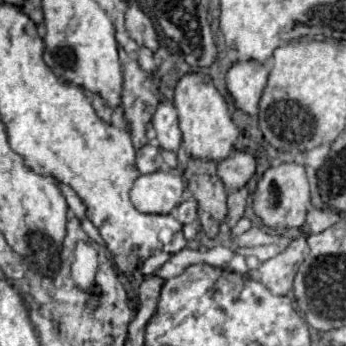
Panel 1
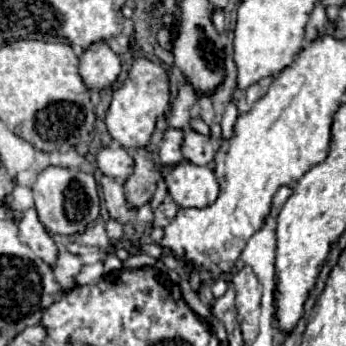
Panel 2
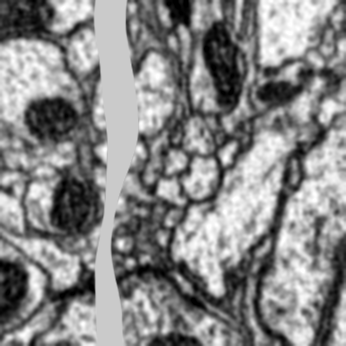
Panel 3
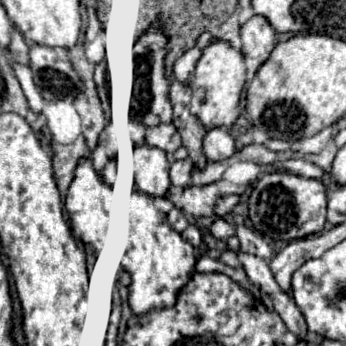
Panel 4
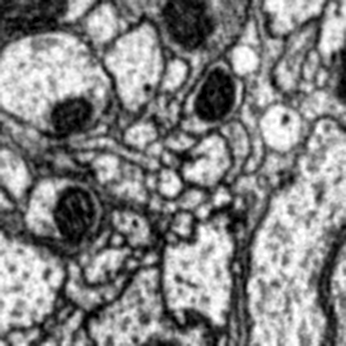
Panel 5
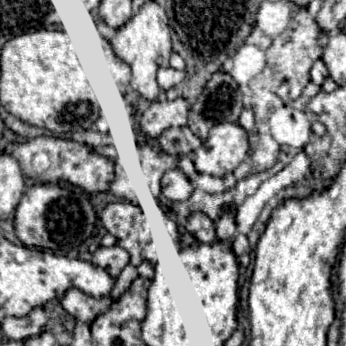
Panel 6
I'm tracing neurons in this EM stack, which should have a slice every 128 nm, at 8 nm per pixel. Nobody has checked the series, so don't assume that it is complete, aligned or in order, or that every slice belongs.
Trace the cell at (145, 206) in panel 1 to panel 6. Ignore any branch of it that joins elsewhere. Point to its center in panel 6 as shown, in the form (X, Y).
(228, 146)

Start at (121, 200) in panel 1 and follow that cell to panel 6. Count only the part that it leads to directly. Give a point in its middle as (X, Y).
(204, 292)

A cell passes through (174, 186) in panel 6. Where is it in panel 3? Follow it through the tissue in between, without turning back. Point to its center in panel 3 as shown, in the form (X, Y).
(177, 161)

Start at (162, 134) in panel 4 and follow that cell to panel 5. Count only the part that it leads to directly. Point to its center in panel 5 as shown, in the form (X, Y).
(177, 141)

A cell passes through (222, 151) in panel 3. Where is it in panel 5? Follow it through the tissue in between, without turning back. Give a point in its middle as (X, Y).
(221, 199)

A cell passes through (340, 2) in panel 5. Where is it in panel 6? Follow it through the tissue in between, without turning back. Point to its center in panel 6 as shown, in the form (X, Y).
(337, 57)

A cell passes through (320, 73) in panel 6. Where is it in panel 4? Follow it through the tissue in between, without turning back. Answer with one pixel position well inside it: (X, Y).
(19, 49)

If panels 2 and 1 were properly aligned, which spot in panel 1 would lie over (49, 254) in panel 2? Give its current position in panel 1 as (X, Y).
(296, 254)

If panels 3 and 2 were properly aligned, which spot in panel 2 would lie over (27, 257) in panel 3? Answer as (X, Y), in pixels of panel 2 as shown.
(35, 258)

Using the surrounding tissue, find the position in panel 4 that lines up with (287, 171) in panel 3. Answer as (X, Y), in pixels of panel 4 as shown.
(58, 171)

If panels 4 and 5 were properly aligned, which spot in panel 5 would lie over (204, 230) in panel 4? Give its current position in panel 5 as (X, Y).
(147, 229)

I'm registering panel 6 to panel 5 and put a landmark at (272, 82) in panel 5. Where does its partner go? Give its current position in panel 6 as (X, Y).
(280, 79)

